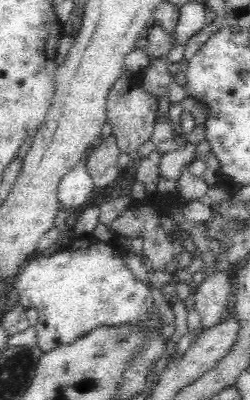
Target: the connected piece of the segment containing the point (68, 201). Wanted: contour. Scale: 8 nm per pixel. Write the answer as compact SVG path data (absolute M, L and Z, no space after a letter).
M80 160L59 182L59 202L67 210L82 206L90 200L94 192L94 181L86 169L84 160Z

